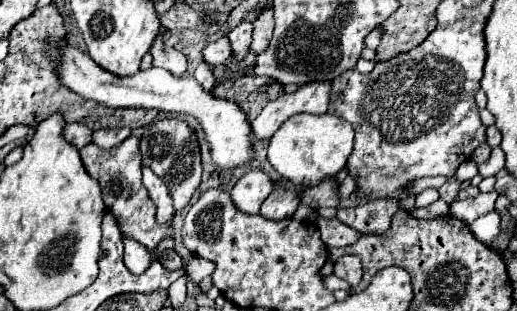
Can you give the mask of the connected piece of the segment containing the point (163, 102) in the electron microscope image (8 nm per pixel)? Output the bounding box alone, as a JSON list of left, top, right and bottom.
[60,45,256,169]

